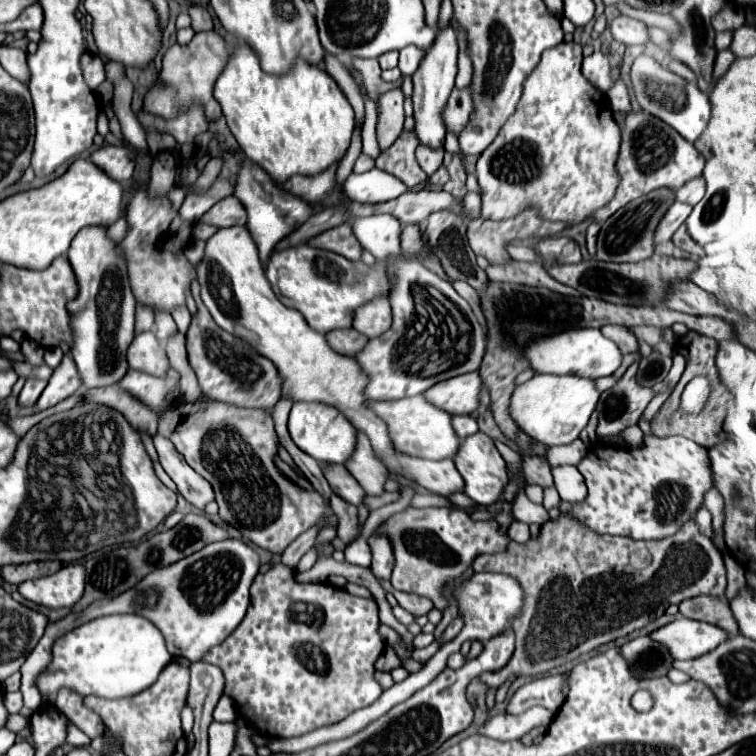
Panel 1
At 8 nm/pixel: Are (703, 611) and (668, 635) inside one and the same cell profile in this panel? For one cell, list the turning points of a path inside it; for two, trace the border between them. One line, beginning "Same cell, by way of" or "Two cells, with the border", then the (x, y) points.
Two cells, with the border (680, 616), (721, 627), (728, 633), (729, 637)

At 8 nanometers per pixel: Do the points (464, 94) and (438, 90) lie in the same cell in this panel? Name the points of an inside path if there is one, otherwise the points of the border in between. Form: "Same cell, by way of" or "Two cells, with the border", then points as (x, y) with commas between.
Two cells, with the border (446, 134), (445, 122), (442, 121), (441, 114), (445, 110), (450, 93), (455, 87)

